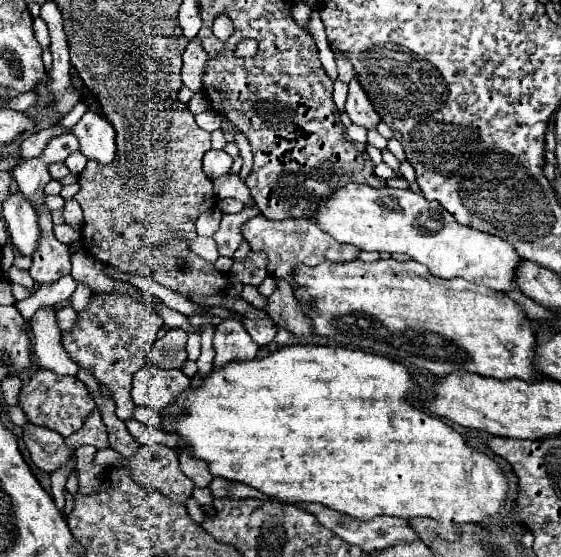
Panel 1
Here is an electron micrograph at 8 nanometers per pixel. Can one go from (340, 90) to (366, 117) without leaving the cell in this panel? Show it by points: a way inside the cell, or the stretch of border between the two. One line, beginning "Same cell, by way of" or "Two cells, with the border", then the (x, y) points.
Two cells, with the border (345, 111), (349, 86)

